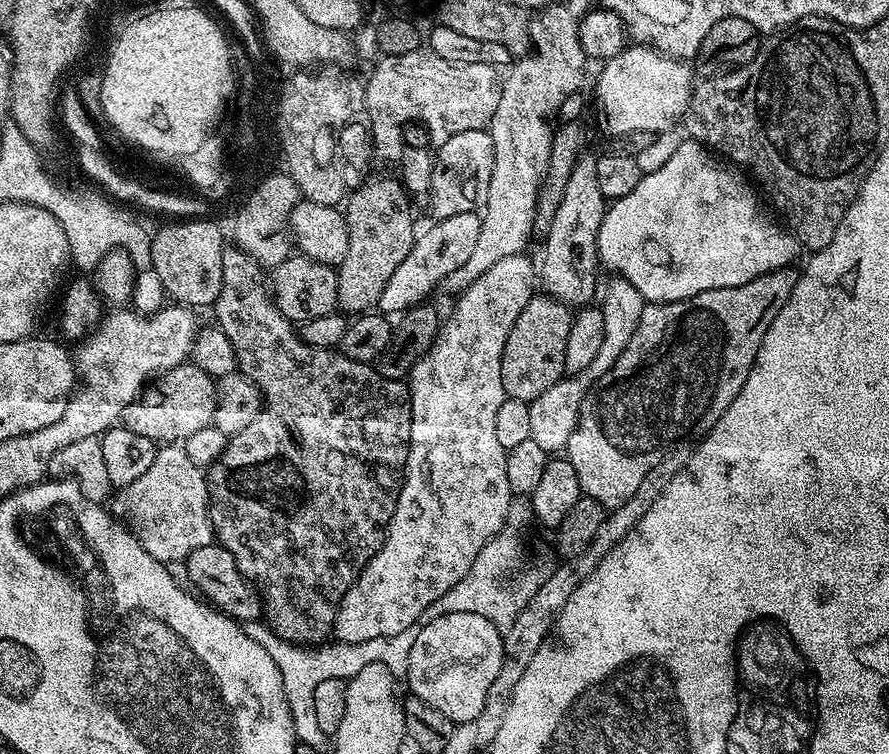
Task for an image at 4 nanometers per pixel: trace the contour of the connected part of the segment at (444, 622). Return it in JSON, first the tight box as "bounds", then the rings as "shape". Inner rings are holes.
{"bounds":[406,614,503,724],"shape":[[[442,614],[442,618],[434,618],[434,622],[421,627],[414,650],[410,650],[406,683],[412,687],[411,695],[423,704],[434,706],[434,710],[442,710],[453,724],[470,722],[482,714],[490,686],[494,686],[494,678],[498,678],[503,657],[501,629],[482,618],[482,614]]]}

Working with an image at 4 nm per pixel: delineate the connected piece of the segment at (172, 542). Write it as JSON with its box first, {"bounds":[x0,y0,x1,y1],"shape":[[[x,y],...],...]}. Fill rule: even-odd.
{"bounds":[110,446,214,566],"shape":[[[183,446],[161,447],[146,474],[130,486],[115,489],[110,511],[136,537],[146,554],[165,566],[172,566],[175,560],[187,561],[190,553],[214,540],[208,513],[208,478],[205,469],[194,466]]]}

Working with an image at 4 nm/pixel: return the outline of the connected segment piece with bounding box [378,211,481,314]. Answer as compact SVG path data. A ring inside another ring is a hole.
M479 211L453 212L440 218L437 224L430 225L421 236L419 233L413 239L410 254L406 254L402 266L390 274L390 282L386 282L379 298L379 307L388 314L403 314L423 301L427 292L434 291L436 287L439 289L445 278L454 274L454 270L458 270L458 266L470 258L470 253L478 242L480 217Z

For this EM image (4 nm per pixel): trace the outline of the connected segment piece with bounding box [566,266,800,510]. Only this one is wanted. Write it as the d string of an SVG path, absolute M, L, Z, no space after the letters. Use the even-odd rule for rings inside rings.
M789 266L762 274L742 286L706 290L669 304L645 303L634 338L618 354L618 362L606 368L588 389L576 429L568 439L566 458L574 466L574 474L578 474L581 493L597 500L605 510L619 510L630 494L638 492L642 478L683 441L680 440L683 436L692 431L707 434L718 418L722 418L730 402L738 398L754 366L758 346L762 346L762 338L770 330L770 322L774 322L778 310L794 294L799 277L799 271Z

